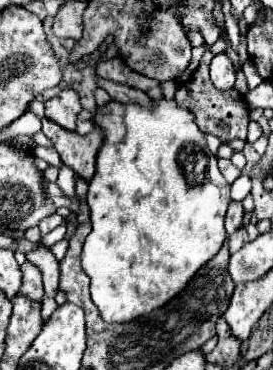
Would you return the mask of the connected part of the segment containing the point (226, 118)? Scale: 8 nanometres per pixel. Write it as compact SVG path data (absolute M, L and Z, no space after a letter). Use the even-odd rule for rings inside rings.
M206 52L189 82L183 84L183 88L177 88L175 92L175 102L177 106L189 110L195 116L197 126L203 132L215 134L221 142L229 142L229 140L247 140L247 122L249 122L249 110L247 110L247 102L239 92L233 90L217 90L209 78L209 65L214 55Z

